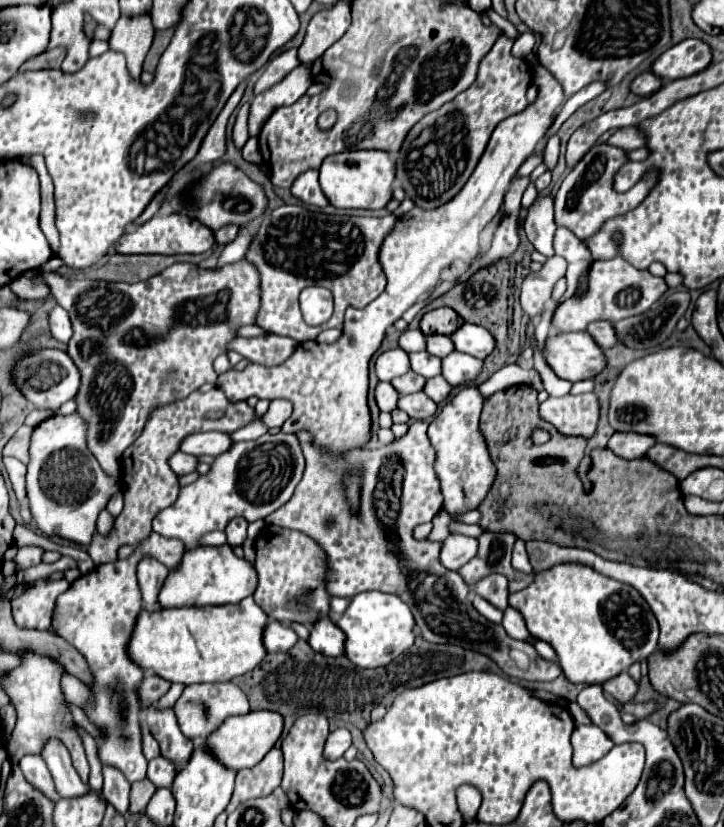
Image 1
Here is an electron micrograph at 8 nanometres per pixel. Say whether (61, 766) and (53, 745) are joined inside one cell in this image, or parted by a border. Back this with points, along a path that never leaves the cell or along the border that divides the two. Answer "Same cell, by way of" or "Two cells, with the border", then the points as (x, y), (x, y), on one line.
Same cell, by way of (53, 757)

